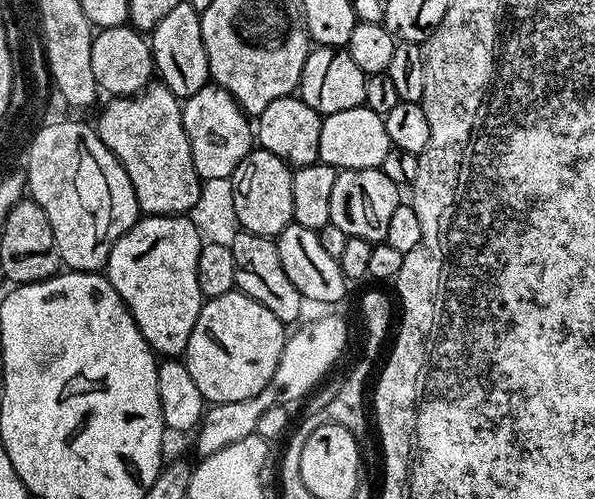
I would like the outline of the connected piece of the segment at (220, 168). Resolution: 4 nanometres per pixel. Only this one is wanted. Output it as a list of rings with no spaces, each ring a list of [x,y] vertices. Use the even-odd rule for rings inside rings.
[[[212,82],[204,84],[184,101],[181,109],[185,133],[189,136],[191,158],[202,181],[227,179],[255,147],[255,128],[250,117],[235,102],[227,90]]]

